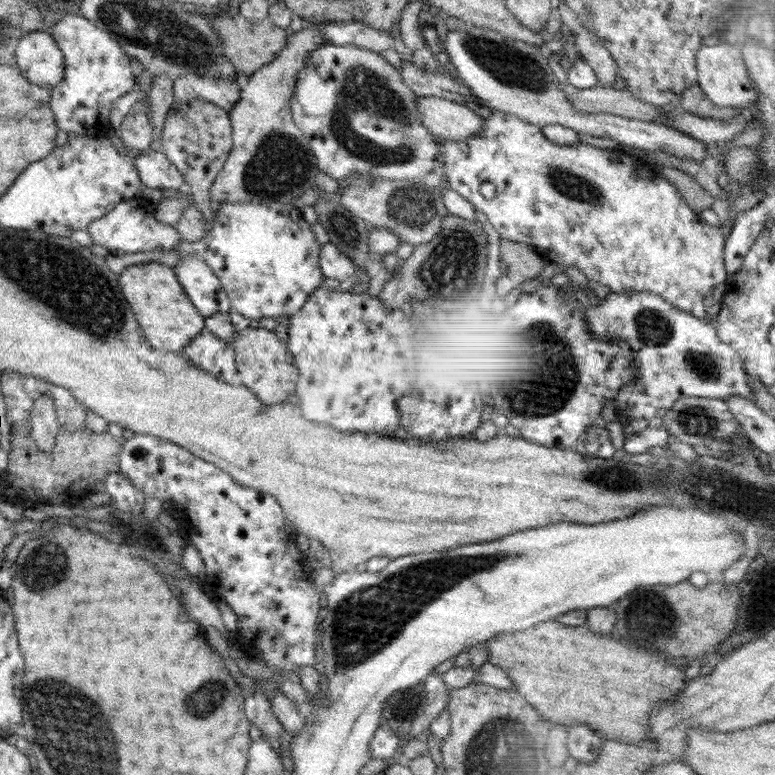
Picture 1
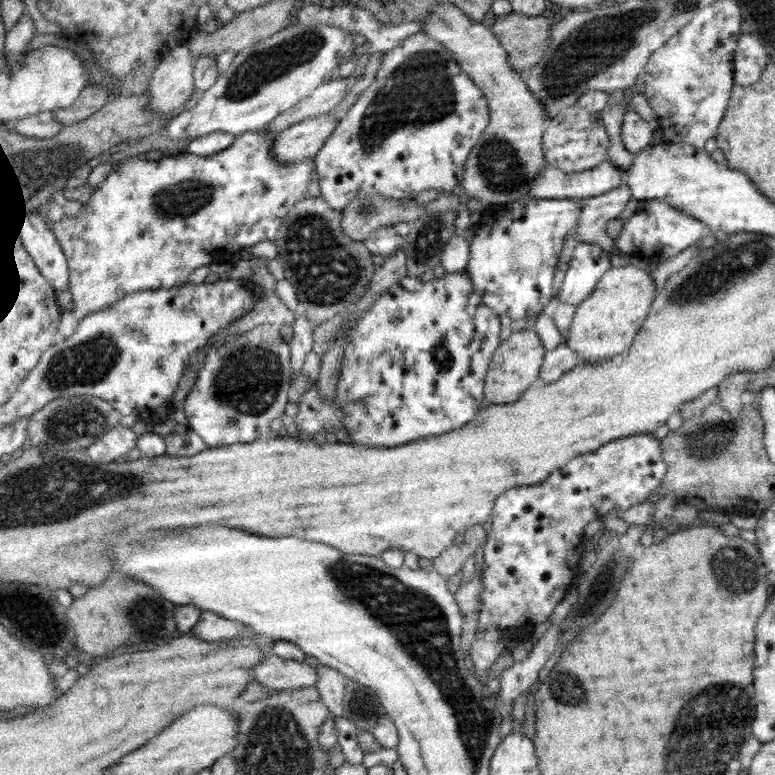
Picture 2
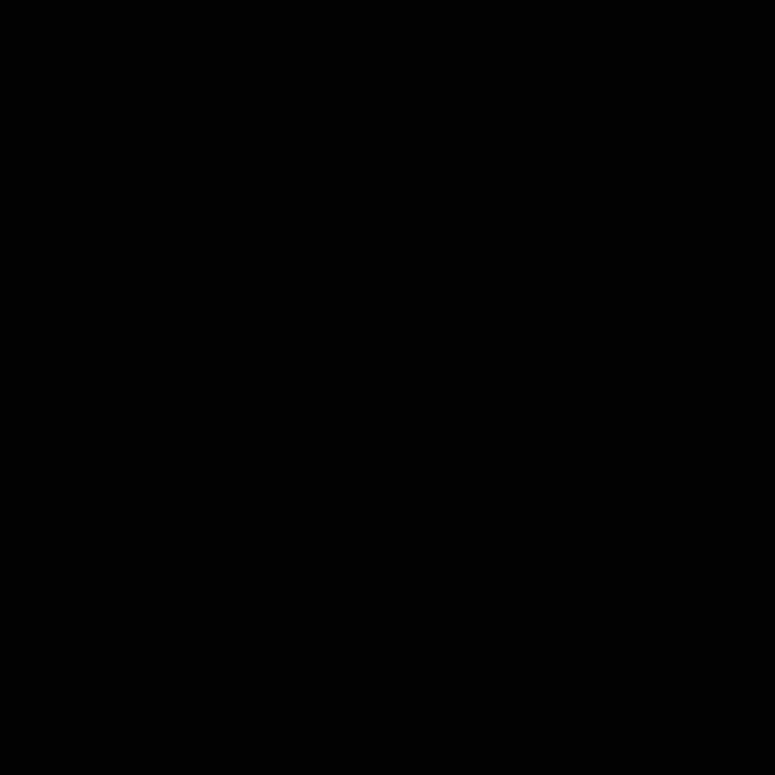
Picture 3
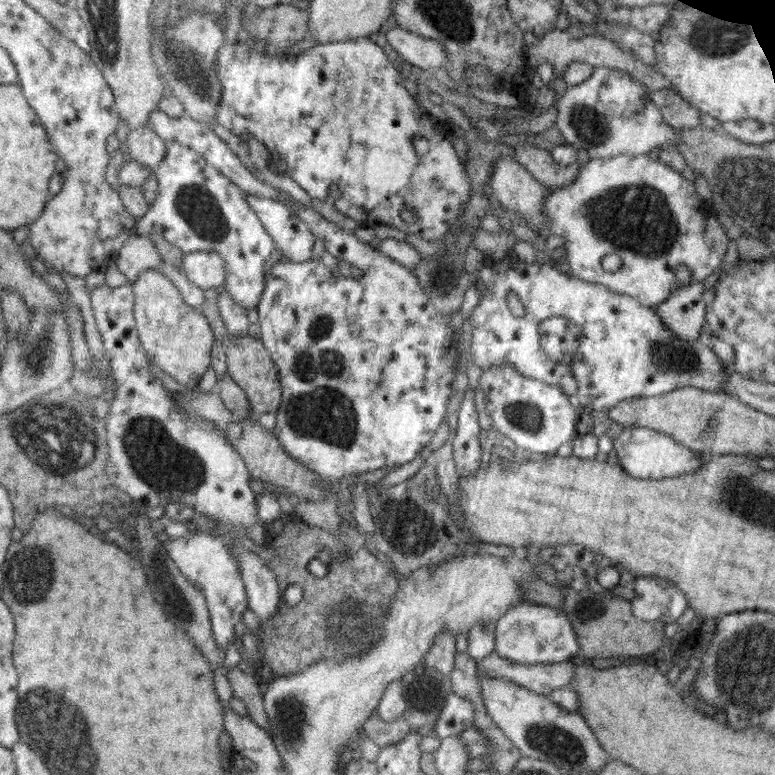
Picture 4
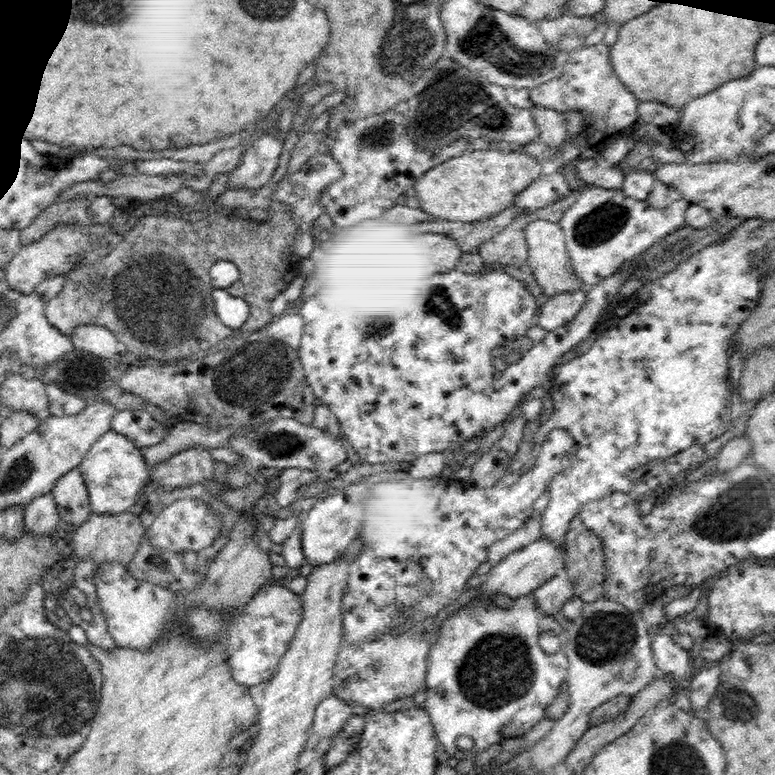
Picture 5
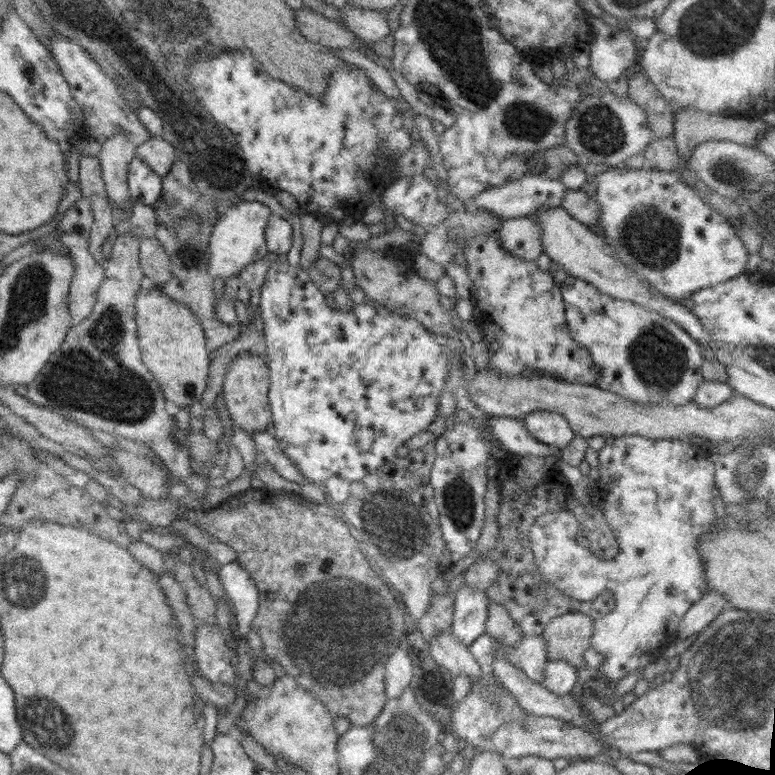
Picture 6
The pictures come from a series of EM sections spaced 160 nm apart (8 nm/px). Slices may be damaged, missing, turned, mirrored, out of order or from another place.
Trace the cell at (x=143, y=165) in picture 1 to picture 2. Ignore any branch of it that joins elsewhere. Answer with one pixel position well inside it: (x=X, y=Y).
(x=550, y=184)

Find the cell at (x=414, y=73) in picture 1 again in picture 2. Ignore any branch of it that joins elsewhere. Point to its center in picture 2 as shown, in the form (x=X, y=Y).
(x=327, y=95)

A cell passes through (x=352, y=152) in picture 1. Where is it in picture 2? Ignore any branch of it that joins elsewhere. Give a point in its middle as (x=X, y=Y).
(x=410, y=131)

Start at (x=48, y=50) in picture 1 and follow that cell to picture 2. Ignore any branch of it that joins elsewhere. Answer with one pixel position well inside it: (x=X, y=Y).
(x=750, y=59)

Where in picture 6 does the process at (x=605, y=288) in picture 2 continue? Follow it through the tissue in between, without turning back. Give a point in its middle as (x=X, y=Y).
(x=173, y=345)

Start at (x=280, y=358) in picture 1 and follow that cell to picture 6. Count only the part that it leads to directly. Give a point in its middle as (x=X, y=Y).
(x=246, y=388)

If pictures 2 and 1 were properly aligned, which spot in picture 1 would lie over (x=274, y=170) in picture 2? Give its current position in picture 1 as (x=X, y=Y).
(x=500, y=170)

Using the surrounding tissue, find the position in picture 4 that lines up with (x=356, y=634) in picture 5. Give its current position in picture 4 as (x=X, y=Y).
(x=636, y=373)

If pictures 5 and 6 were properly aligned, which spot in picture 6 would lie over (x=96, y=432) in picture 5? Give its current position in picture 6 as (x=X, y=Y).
(x=485, y=666)

